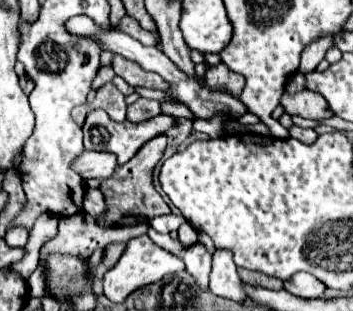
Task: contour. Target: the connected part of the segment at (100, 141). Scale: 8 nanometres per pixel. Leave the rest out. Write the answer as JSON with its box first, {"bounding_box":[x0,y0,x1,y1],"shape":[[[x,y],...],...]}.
{"bounding_box":[83,109,175,163],"shape":[[[95,109],[87,115],[85,123],[83,123],[83,135],[85,135],[85,149],[87,151],[111,151],[117,155],[119,163],[127,163],[149,139],[153,139],[155,135],[161,135],[165,133],[171,125],[175,123],[173,117],[169,115],[157,115],[153,119],[147,119],[147,121],[141,121],[141,123],[133,123],[133,121],[123,121],[123,123],[117,123],[113,121],[103,109]]]}

